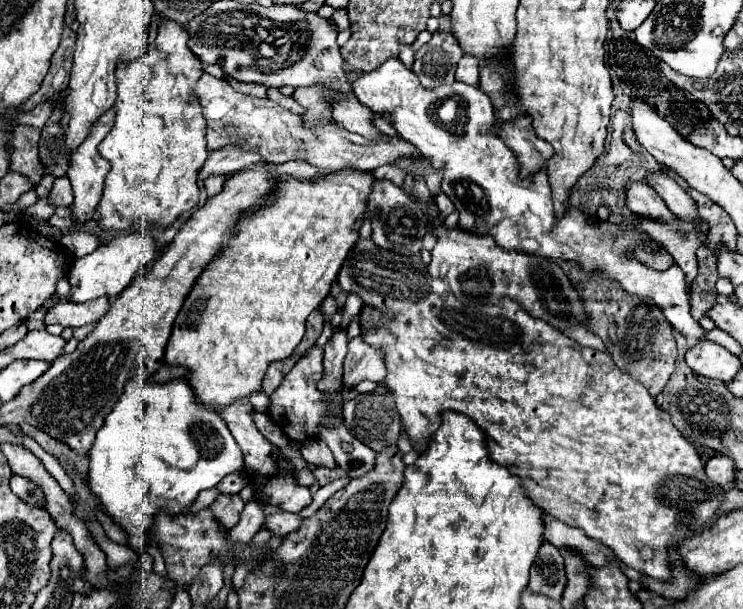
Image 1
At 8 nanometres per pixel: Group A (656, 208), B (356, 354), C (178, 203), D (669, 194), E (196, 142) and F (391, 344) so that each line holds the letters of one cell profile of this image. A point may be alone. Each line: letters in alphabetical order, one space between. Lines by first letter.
A
B
C E
D
F

